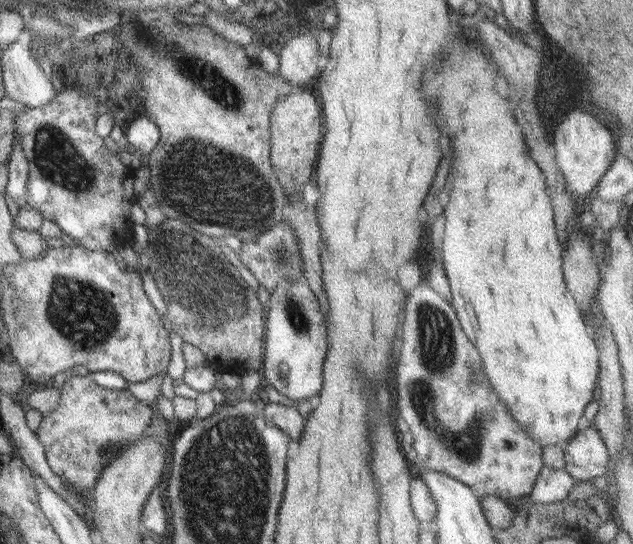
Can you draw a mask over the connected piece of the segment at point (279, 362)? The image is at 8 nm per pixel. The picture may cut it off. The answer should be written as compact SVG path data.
M303 279L287 281L270 294L270 311L265 325L264 377L290 401L308 400L319 395L323 388L323 365L328 345L325 314Z

